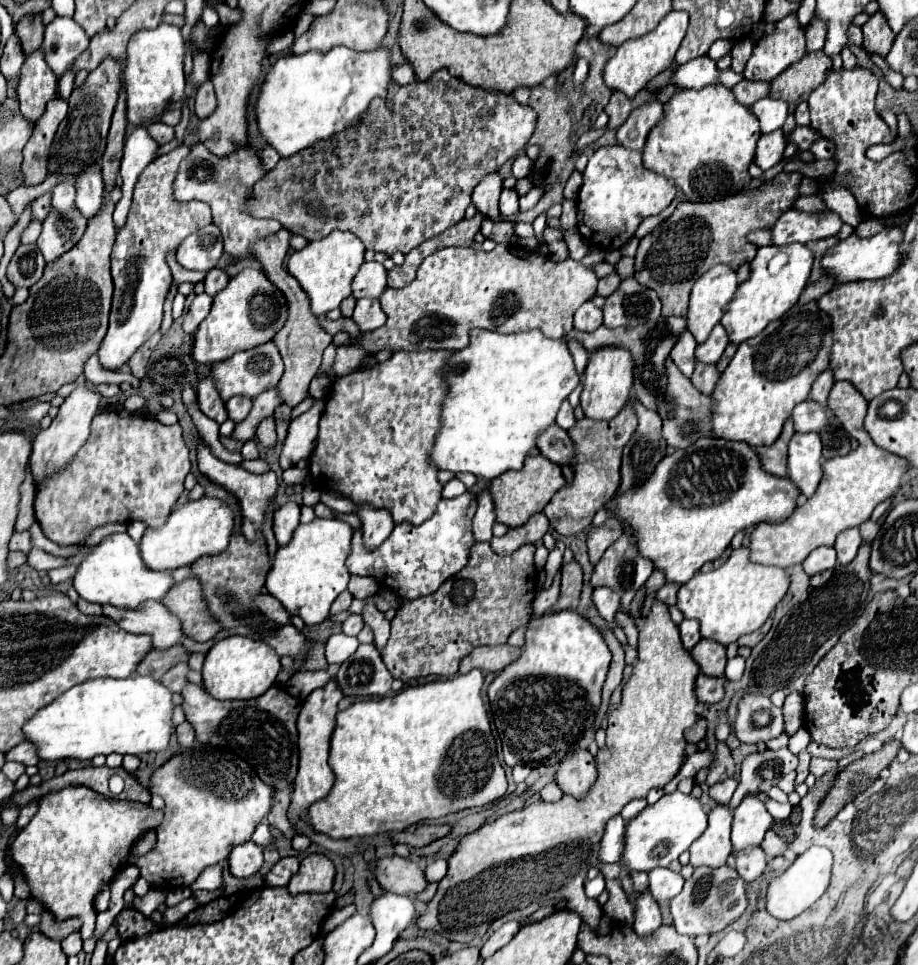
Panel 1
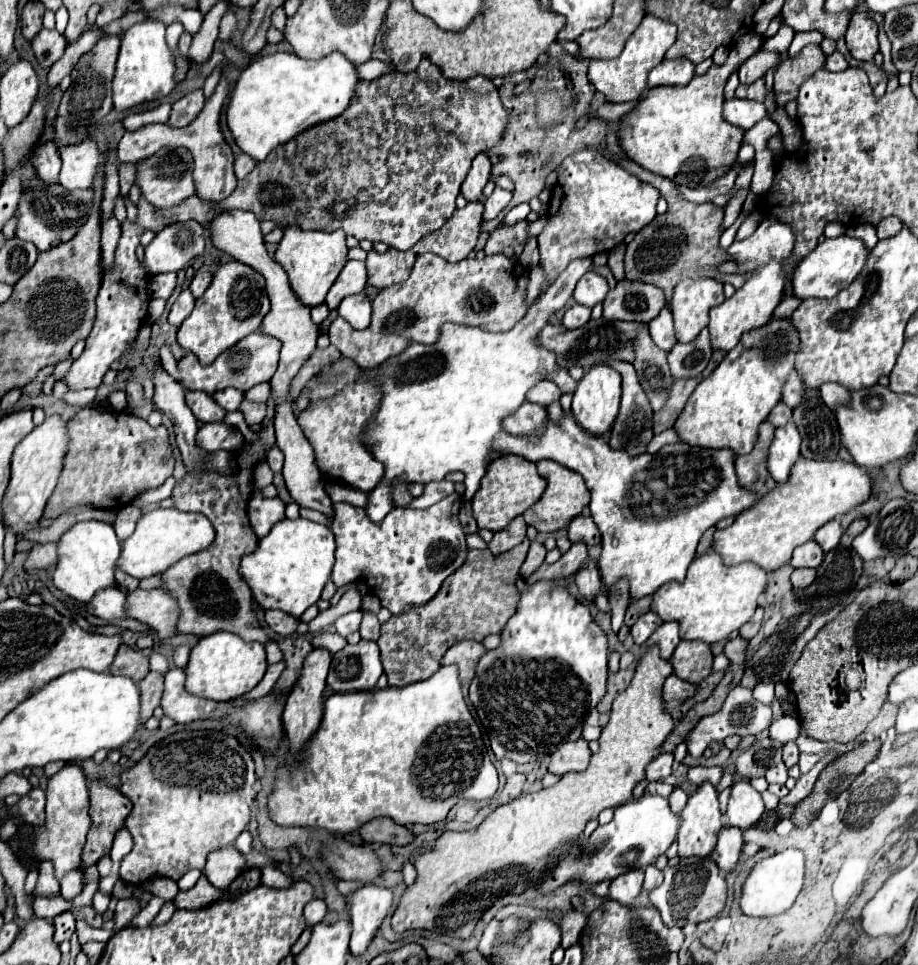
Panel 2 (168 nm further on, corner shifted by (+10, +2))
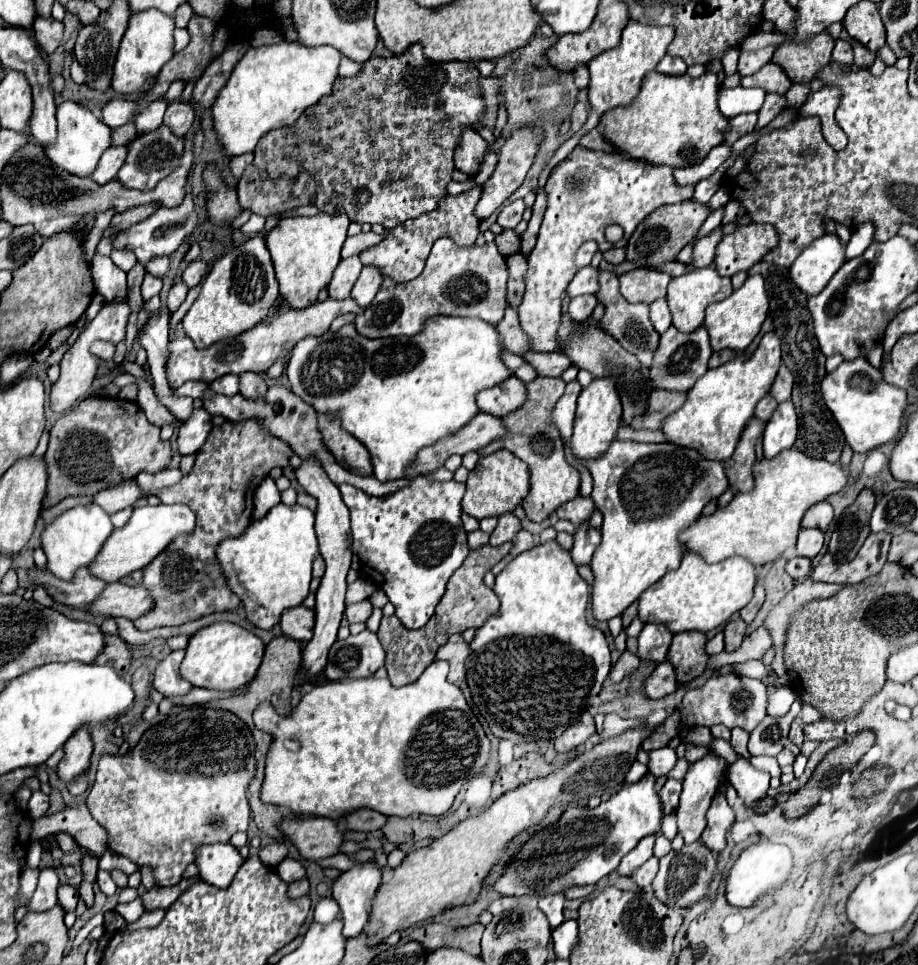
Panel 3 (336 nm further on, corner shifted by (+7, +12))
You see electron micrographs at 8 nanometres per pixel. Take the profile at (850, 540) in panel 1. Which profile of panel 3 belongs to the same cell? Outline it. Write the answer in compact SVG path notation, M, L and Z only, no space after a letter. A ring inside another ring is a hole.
M823 500L823 502L813 504L805 512L805 516L801 520L801 526L803 528L821 528L821 530L827 530L829 524L831 524L831 520L833 520L833 508L831 508L829 502Z

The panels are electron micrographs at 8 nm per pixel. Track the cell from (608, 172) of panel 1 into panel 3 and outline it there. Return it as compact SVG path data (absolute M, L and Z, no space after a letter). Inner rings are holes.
M575 148L563 162L559 162L545 184L547 208L537 238L537 246L527 258L525 272L525 296L519 308L519 324L529 338L533 352L553 352L557 348L555 332L561 320L561 298L571 278L577 274L575 252L581 244L595 240L599 250L605 252L617 246L625 247L637 224L641 224L653 208L663 204L677 204L685 198L691 200L693 186L681 188L669 166L653 166L647 162L627 160L619 154L595 152L587 148ZM619 224L625 234L617 244L607 244L605 228Z

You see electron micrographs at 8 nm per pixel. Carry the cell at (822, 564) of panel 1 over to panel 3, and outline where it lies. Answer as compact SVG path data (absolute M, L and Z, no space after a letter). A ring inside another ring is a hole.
M801 528L799 540L797 540L797 554L815 558L823 550L823 544L825 544L825 538L819 528Z

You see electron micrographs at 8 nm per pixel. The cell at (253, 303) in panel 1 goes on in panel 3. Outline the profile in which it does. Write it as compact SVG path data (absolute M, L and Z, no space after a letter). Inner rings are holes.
M255 236L243 246L225 254L213 266L197 300L183 318L185 334L195 342L197 348L207 348L213 342L239 336L265 320L277 296L279 284L273 272L269 250L265 248L265 240L261 236Z

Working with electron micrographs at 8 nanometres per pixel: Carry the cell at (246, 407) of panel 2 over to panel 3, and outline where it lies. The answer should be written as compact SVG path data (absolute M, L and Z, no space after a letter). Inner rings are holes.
M243 372L239 374L239 392L245 396L245 398L259 398L259 396L265 396L267 392L267 382L261 374L255 374L255 372Z

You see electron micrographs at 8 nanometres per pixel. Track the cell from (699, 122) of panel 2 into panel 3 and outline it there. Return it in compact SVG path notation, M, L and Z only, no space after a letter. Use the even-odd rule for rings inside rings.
M649 72L631 106L613 108L601 116L603 138L625 158L667 164L671 168L699 164L713 146L723 142L723 128L727 128L727 118L717 108L717 90L719 84L713 72L701 78Z

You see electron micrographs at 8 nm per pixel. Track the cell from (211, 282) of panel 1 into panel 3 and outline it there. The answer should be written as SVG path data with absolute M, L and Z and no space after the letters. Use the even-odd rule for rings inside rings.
M201 260L191 262L191 264L185 268L185 272L183 272L183 282L185 282L189 288L197 286L199 280L203 278L203 274L205 274L205 266L207 266L207 264L201 262Z

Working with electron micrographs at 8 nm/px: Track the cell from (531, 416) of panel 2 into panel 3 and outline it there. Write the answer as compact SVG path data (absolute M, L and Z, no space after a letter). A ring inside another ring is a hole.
M509 376L505 382L501 382L497 386L479 390L475 400L477 400L477 406L481 412L501 418L523 404L525 384L517 376Z

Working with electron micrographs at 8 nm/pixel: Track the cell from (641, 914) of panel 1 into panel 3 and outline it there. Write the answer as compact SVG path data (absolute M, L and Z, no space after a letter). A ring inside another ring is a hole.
M655 834L651 836L645 836L625 858L623 858L623 864L619 864L617 872L621 876L629 876L635 868L639 868L641 864L645 864L651 856L653 856L653 844L655 844Z

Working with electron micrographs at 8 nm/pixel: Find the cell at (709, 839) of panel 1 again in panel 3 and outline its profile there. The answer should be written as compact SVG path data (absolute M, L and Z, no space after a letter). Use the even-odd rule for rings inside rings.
M709 752L707 756L703 756L701 760L693 762L687 770L687 776L683 778L683 792L681 792L681 802L677 808L677 824L679 824L679 832L685 838L685 844L691 844L695 840L699 840L701 832L703 832L703 824L705 824L705 814L707 808L711 806L713 796L717 794L719 786L723 784L725 778L725 770L727 770L727 762L721 756L715 756L713 752Z

